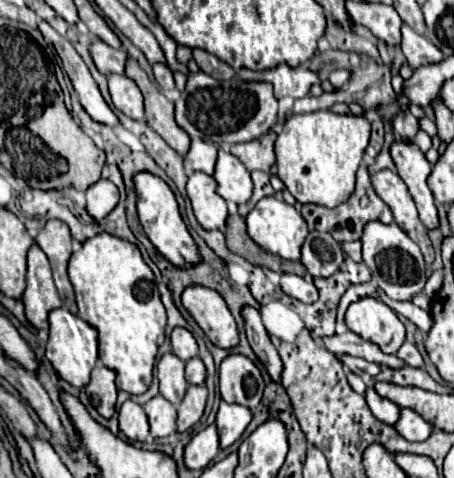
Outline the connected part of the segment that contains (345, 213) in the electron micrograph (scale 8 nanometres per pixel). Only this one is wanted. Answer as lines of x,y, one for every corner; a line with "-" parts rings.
361,164
361,168
357,170
357,190
353,192
353,196
347,202
339,204
337,208
325,208
325,206
319,206
319,204
303,204
301,214
303,214
309,230
329,232
339,244
361,240
361,234
363,234
363,228
365,228
367,222
373,222
373,220
379,220
383,224
391,224
393,222
393,214
391,214
389,206
375,194
375,190
371,186
371,180
369,180
365,164

